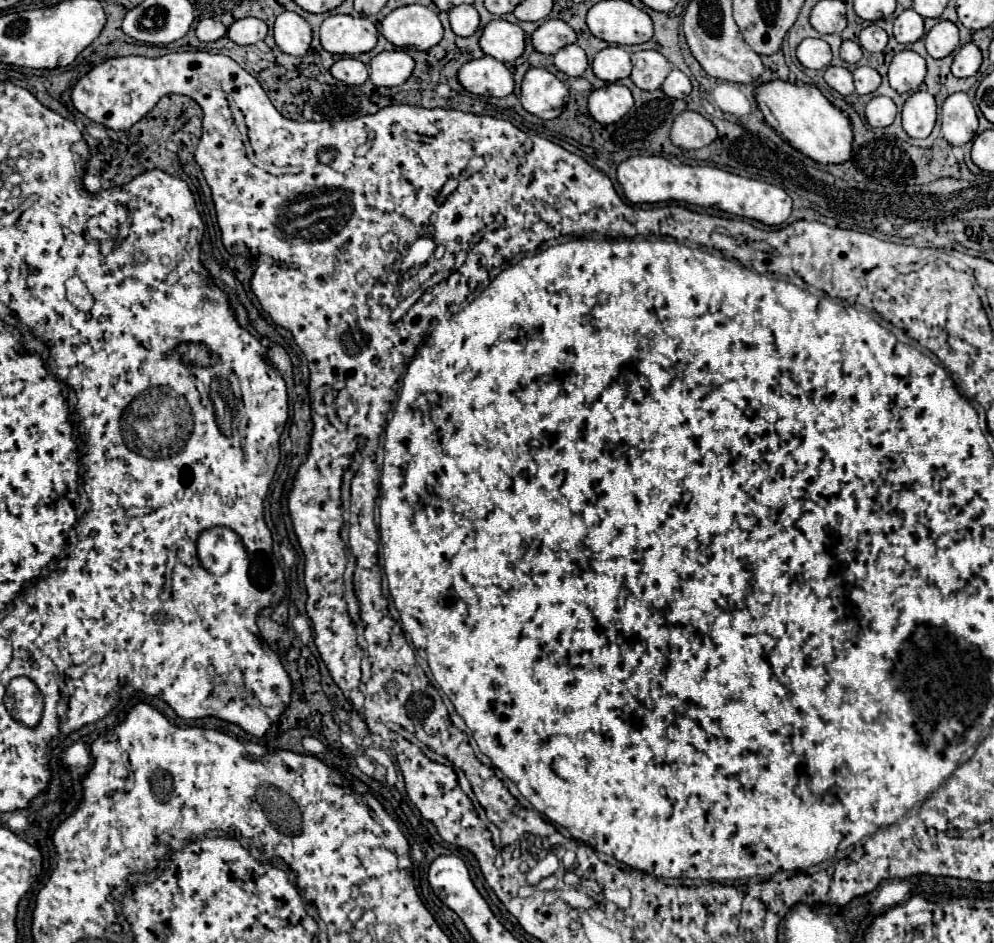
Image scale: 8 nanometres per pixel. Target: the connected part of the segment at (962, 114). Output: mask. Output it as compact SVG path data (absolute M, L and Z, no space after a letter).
M953 93L951 97L947 97L941 115L941 135L951 145L965 145L973 139L977 131L977 111L967 93Z

